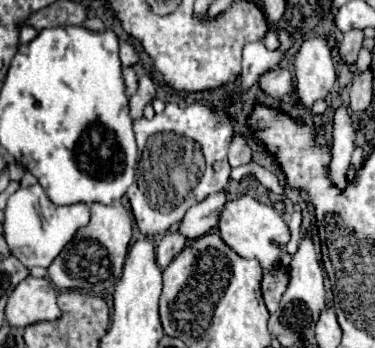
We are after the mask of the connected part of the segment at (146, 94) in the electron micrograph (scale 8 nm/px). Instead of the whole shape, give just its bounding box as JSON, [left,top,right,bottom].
[130,76,156,120]

